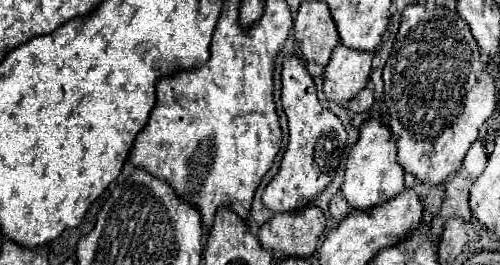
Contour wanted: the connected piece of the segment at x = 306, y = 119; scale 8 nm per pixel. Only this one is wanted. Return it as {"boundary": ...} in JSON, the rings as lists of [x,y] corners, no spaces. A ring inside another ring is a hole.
{"boundary":[[[286,58],[282,64],[282,104],[288,116],[288,150],[278,174],[266,186],[262,202],[272,212],[298,212],[310,206],[338,172],[340,156],[346,150],[346,130],[336,114],[324,110],[316,96],[314,80],[300,58]]]}

